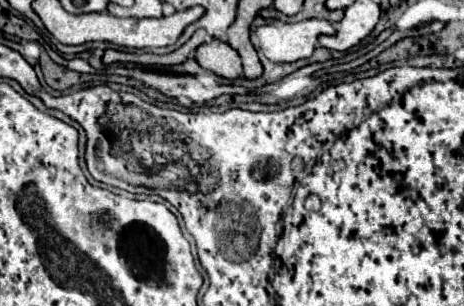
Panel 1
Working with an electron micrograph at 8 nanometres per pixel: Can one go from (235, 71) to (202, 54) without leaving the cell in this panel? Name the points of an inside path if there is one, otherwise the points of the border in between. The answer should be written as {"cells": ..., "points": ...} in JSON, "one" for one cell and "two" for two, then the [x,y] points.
{"cells":"one","points":[[220,60]]}

